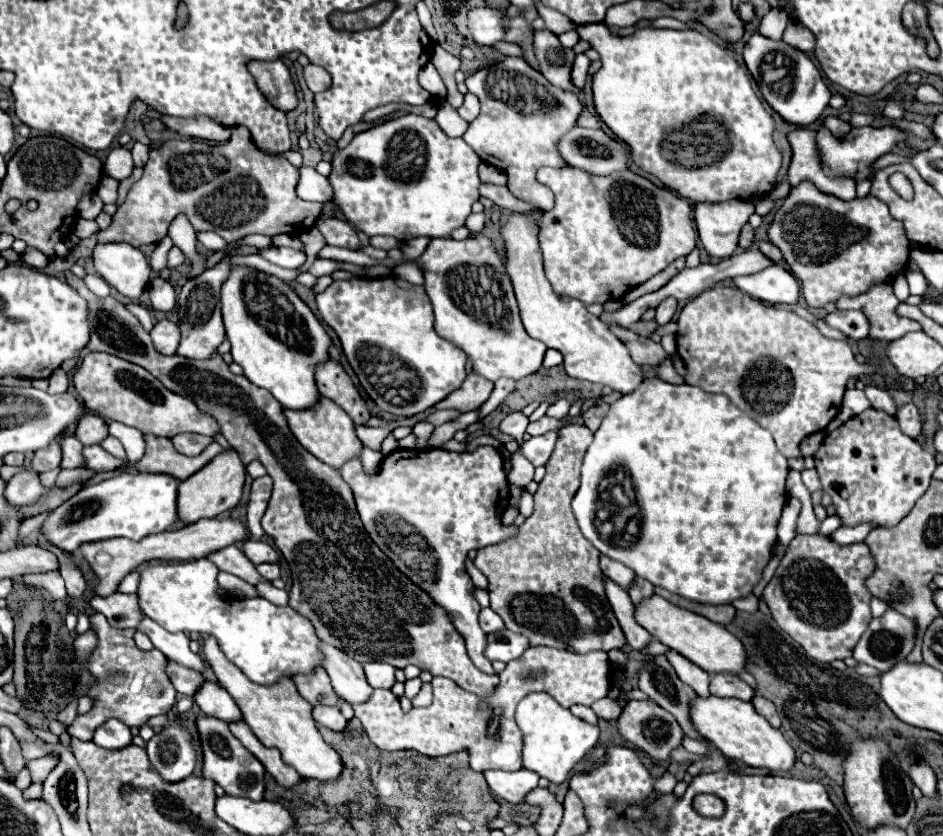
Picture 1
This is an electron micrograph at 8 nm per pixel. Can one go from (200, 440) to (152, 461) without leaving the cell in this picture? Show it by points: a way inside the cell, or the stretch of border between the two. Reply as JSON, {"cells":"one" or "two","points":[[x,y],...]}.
{"cells":"two","points":[[171,438],[172,445],[174,445],[176,451],[190,457],[202,453],[213,441]]}

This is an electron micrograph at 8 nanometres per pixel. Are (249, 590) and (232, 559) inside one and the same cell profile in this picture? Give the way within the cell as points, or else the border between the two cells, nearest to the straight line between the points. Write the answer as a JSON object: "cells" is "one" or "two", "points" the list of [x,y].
{"cells":"two","points":[[220,571],[235,575],[236,577],[239,577],[240,579],[243,579],[244,581],[250,583],[250,585],[255,586]]}

